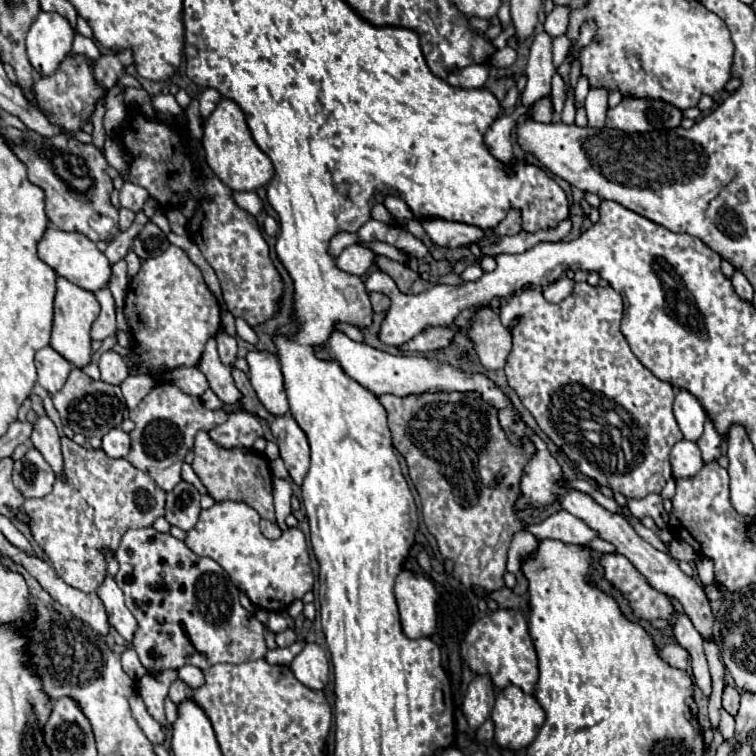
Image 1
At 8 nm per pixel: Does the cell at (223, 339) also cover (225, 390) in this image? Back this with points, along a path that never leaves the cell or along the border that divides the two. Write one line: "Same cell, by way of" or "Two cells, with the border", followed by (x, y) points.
Two cells, with the border (215, 338), (217, 342), (217, 351), (220, 360), (223, 363), (227, 363), (228, 366), (232, 367)

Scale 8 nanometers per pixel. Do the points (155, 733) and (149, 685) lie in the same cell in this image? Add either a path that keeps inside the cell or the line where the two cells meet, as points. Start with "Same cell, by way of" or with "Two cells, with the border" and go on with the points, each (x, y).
Two cells, with the border (136, 692), (144, 701), (148, 714), (156, 722), (167, 728)

